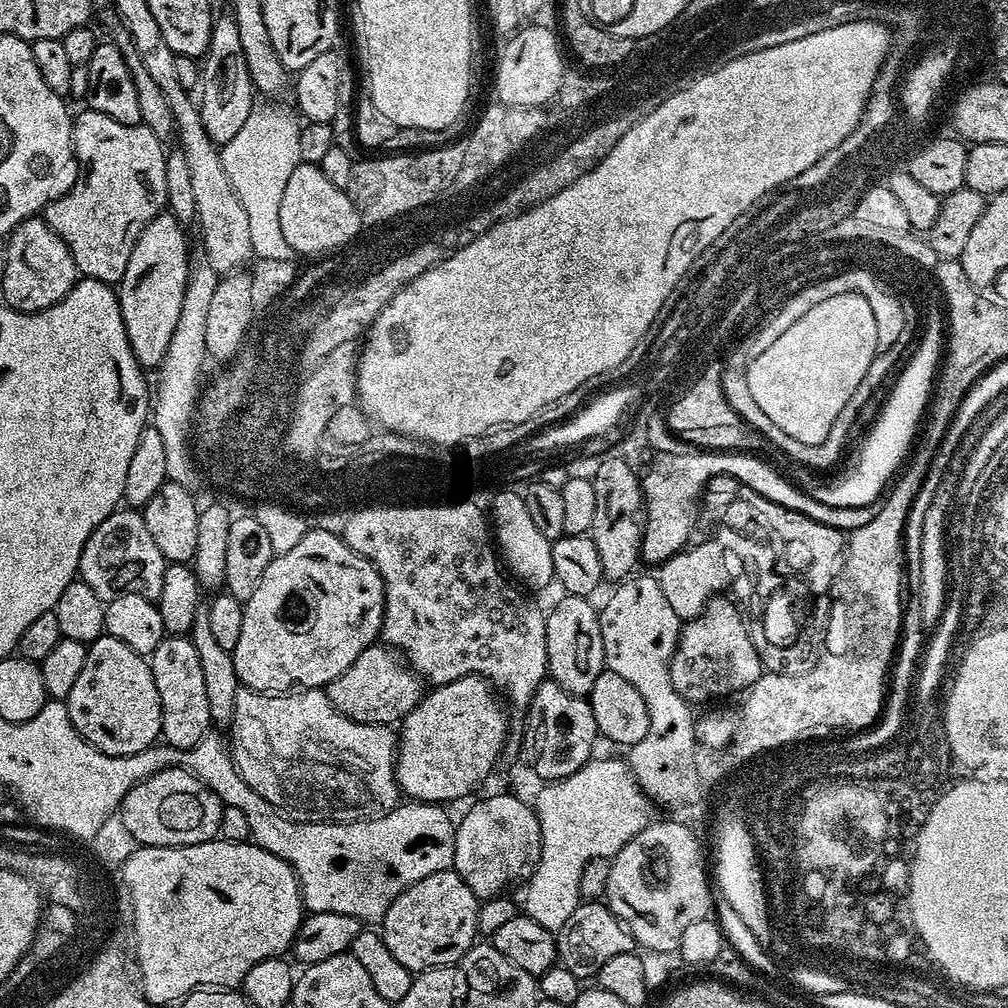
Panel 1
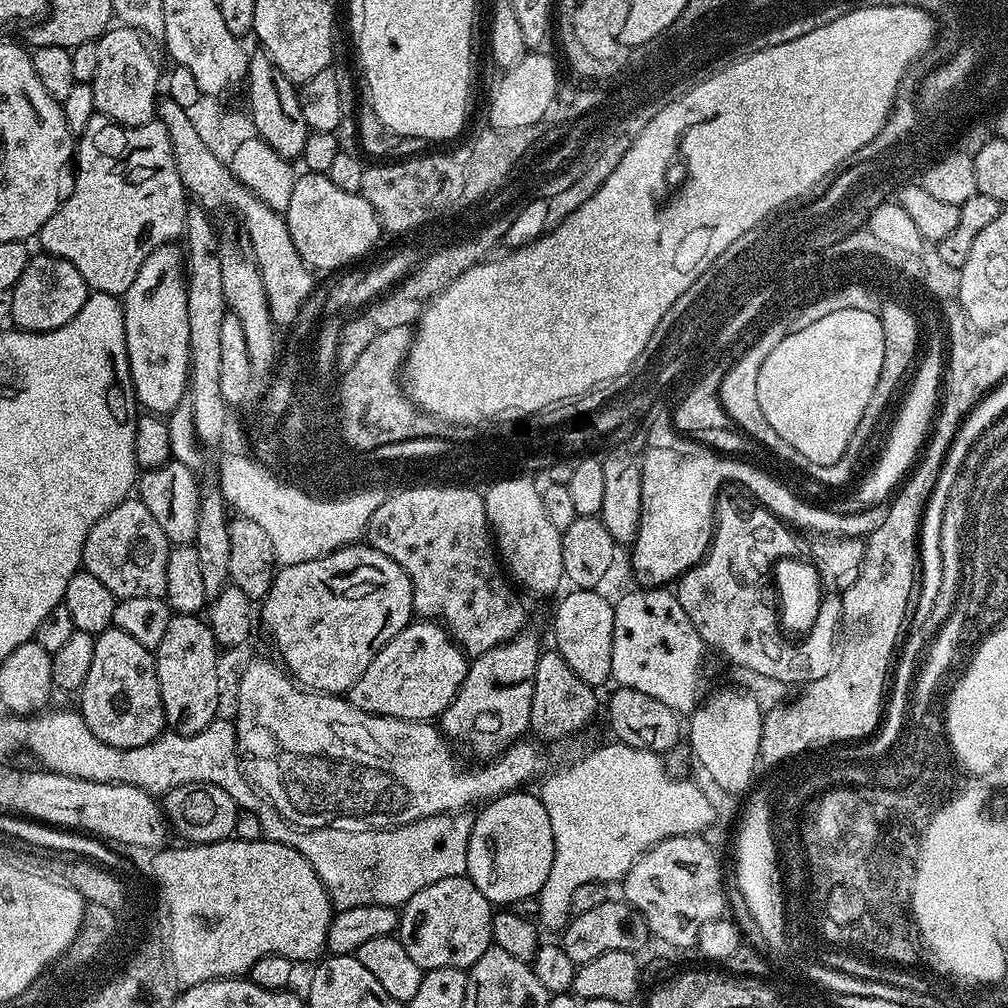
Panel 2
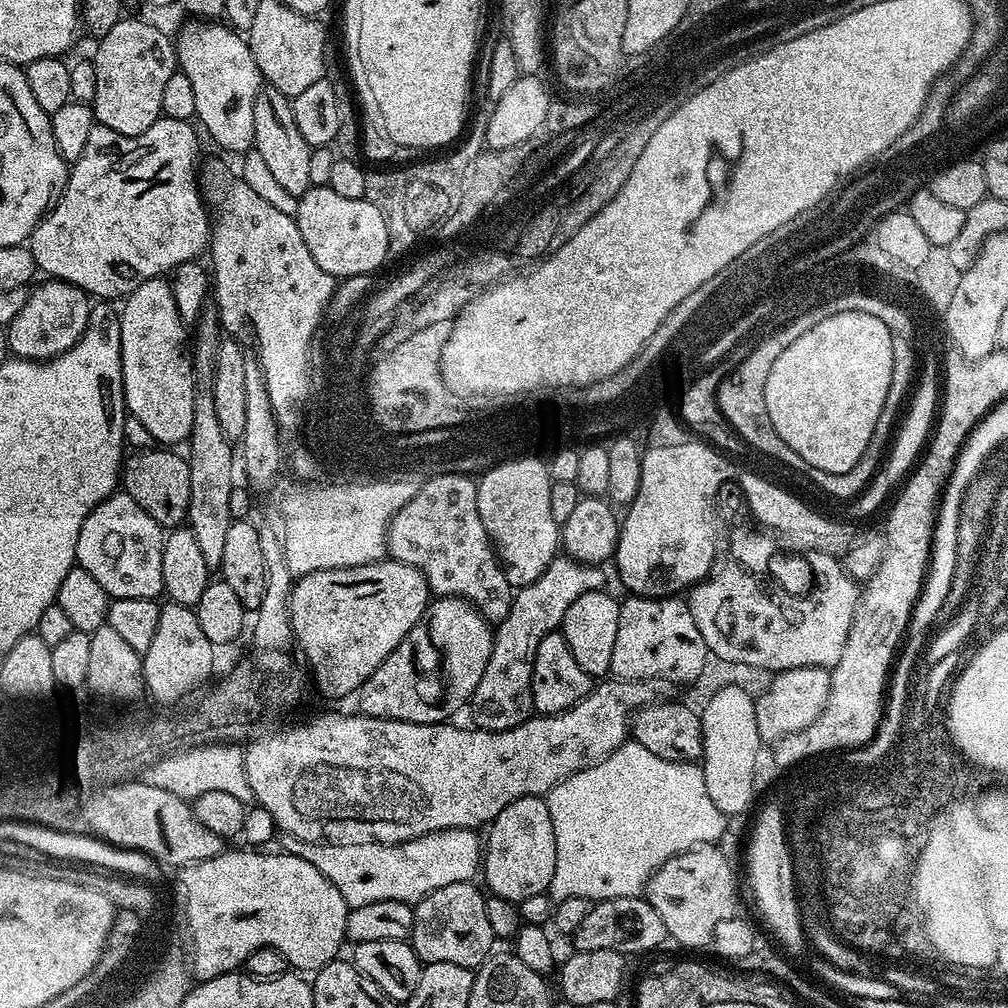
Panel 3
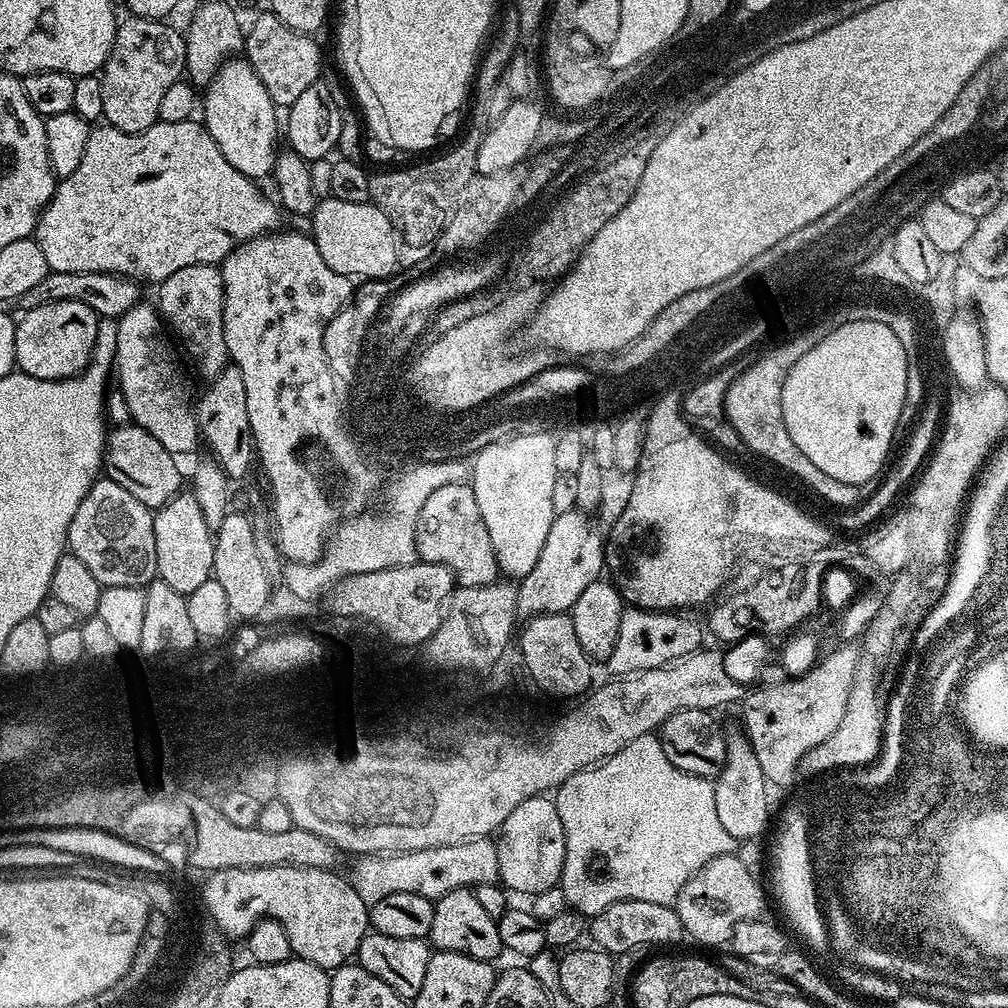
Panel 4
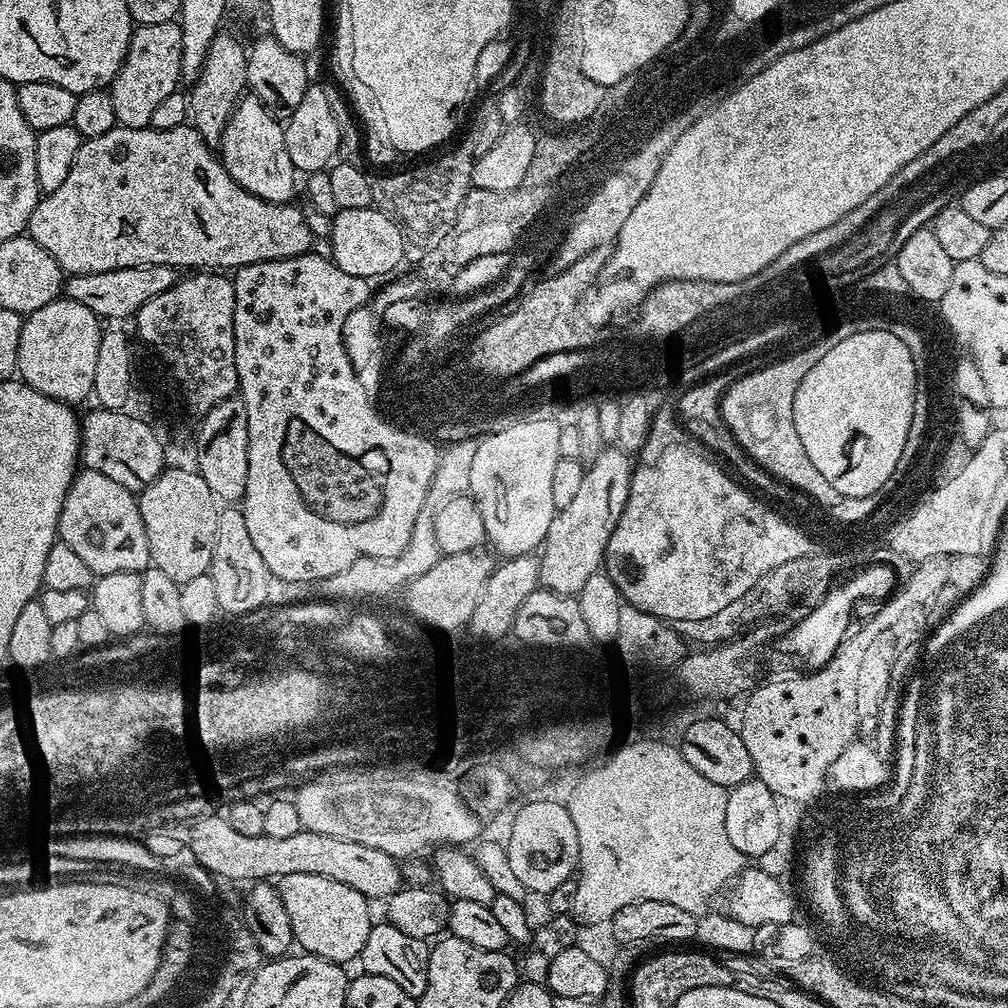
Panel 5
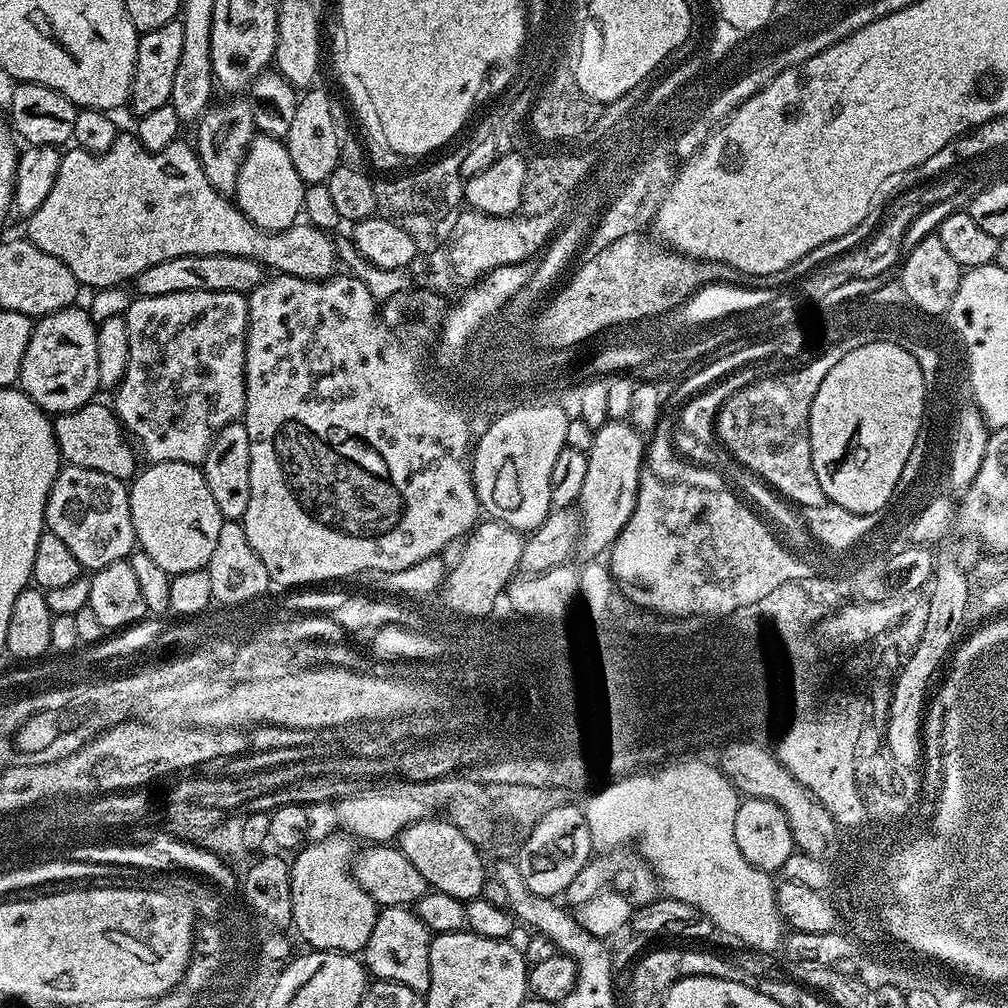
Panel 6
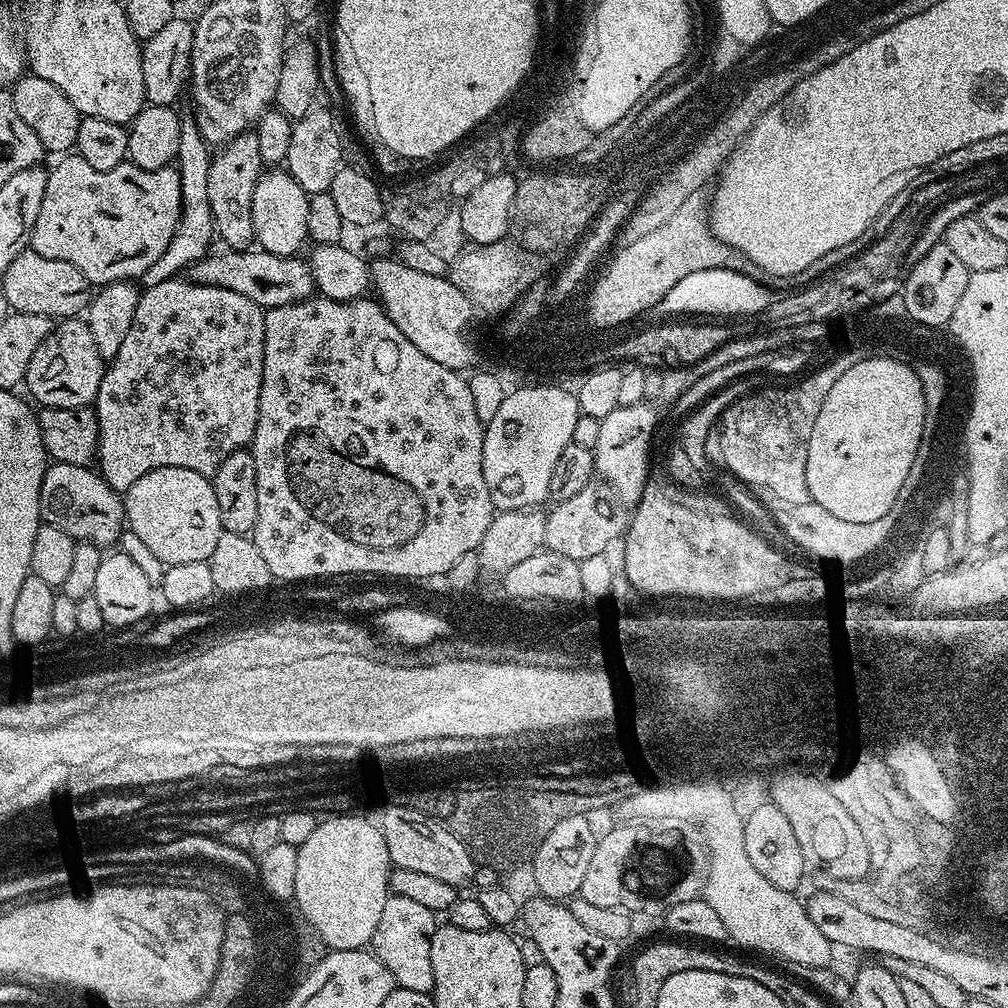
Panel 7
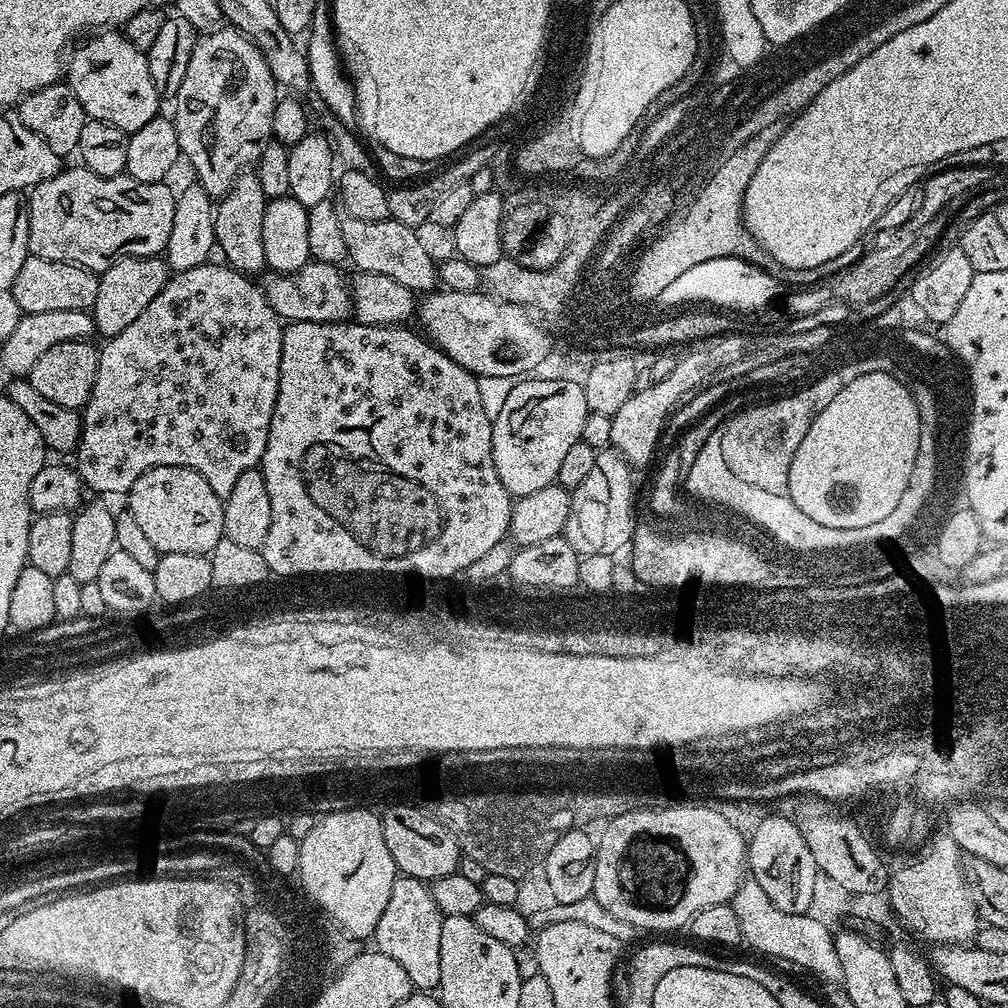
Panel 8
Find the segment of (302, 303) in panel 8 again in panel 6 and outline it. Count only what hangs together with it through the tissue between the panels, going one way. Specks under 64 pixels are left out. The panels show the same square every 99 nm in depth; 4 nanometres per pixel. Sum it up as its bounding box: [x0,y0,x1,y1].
[134,254,264,296]

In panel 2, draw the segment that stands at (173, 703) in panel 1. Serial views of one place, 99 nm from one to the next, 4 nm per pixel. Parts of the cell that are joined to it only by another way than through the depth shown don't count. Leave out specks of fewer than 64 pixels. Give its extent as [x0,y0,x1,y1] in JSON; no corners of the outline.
[154,614,220,736]

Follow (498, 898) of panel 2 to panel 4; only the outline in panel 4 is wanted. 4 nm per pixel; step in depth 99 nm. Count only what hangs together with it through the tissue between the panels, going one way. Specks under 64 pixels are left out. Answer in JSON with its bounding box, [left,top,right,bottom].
[494,795,566,894]

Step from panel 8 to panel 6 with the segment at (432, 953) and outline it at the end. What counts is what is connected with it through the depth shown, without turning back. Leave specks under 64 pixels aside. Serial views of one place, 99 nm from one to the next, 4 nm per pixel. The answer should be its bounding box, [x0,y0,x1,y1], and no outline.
[362,907,433,993]

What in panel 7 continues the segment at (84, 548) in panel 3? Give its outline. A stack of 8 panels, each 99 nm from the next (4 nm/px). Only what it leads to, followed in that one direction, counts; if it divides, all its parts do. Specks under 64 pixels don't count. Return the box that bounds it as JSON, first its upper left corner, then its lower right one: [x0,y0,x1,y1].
[40,463,126,550]

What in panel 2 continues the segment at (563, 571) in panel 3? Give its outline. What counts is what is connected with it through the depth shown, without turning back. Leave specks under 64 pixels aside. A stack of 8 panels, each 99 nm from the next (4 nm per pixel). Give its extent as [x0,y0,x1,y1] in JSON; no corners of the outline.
[438,630,542,758]

